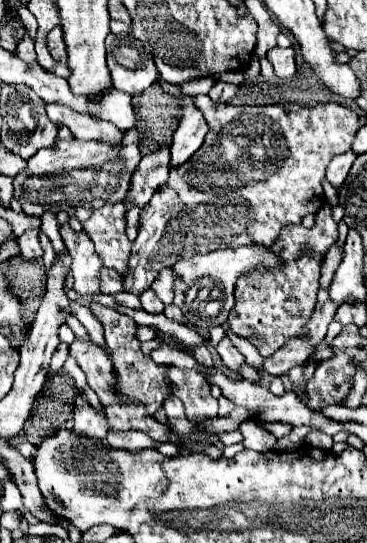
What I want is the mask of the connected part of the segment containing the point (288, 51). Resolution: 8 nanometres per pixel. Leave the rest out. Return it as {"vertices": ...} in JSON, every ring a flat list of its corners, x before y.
{"vertices":[[272,48,266,54,268,62,274,68,274,74,278,78,290,78,296,74,296,62,294,62,294,48]]}

